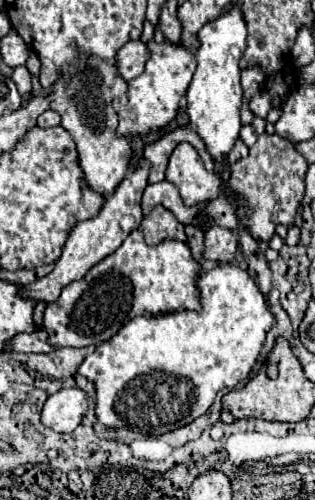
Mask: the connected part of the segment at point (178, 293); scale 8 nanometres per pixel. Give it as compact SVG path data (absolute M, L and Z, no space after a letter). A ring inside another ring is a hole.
M137 228L111 256L95 264L83 280L65 286L61 296L45 308L43 330L47 332L47 342L55 348L97 346L135 316L199 310L197 278L199 262L193 260L185 242L165 240L159 246L147 246Z

